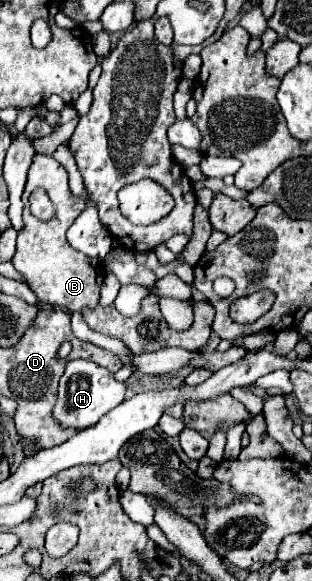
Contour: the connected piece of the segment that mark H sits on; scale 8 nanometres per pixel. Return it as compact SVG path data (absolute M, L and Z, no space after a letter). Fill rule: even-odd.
M83 358L67 360L65 374L61 376L61 382L59 382L59 398L57 398L57 408L53 416L63 426L85 430L97 424L101 416L105 416L117 404L121 404L125 400L125 390L127 390L127 384L117 382L115 376L107 368L101 368L95 362L89 362Z

